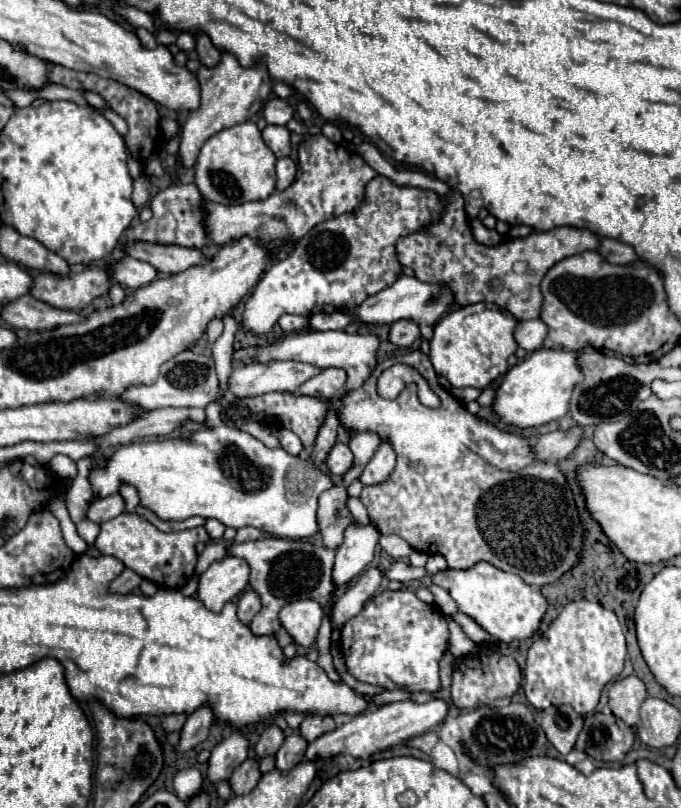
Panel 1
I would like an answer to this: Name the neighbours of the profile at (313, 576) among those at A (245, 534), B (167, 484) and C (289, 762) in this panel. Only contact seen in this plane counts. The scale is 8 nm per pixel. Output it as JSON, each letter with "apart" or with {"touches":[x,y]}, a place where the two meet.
{"A":{"touches":[248,541]},"B":{"touches":[284,537]},"C":"apart"}

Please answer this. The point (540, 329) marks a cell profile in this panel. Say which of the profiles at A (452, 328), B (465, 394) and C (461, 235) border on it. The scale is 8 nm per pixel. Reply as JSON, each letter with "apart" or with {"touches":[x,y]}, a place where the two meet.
{"A":{"touches":[513,335]},"B":"apart","C":{"touches":[529,319]}}

